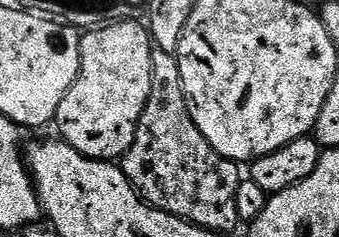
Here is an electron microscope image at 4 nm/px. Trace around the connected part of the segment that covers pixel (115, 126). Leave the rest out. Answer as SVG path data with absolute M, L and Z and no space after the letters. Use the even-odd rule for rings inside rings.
M120 21L108 24L107 28L98 26L82 36L80 74L68 94L64 94L64 102L60 102L56 125L58 124L57 135L80 154L93 160L114 162L132 146L140 114L144 114L144 106L152 90L152 41L145 23Z

